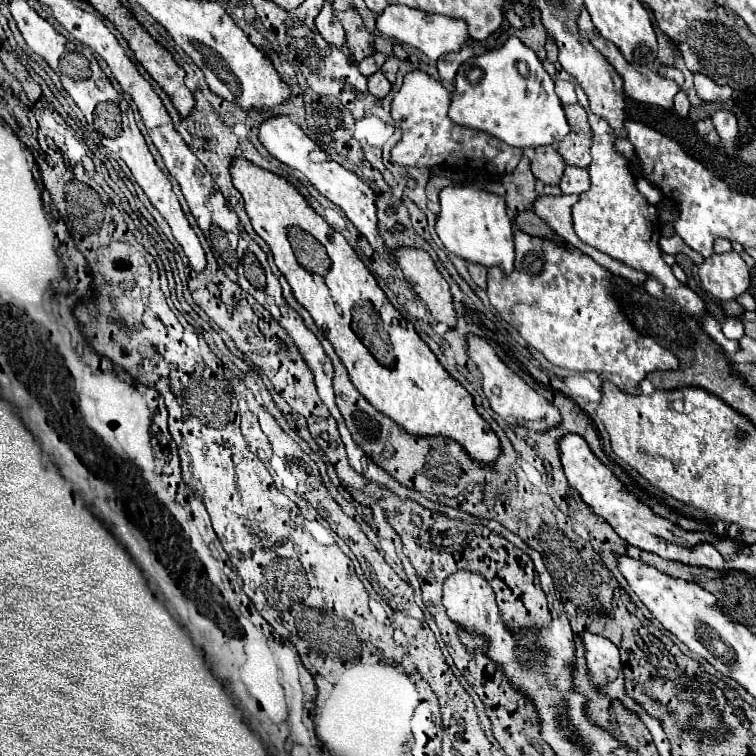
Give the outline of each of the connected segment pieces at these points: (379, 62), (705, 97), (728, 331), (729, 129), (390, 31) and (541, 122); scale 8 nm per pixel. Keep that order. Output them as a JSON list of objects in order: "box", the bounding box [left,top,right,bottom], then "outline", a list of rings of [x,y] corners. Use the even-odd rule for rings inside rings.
[{"box":[358,53,386,77],"outline":[[[374,53],[372,57],[366,57],[364,61],[360,61],[360,63],[358,63],[358,69],[360,69],[360,73],[362,73],[364,77],[370,77],[370,75],[374,75],[376,71],[380,71],[380,67],[384,65],[384,61],[386,61],[386,57],[384,57],[382,53]]]},{"box":[694,75,732,103],"outline":[[[694,75],[694,85],[696,85],[696,93],[702,101],[710,101],[710,103],[718,103],[718,101],[728,101],[732,99],[732,89],[730,87],[720,87],[716,85],[710,77],[706,75]]]},{"box":[722,319,744,339],"outline":[[[726,319],[726,323],[722,325],[722,333],[726,335],[726,339],[740,339],[744,335],[744,327],[740,319]]]},{"box":[710,109,738,145],"outline":[[[722,109],[722,111],[714,113],[714,117],[710,117],[710,119],[712,119],[722,143],[724,145],[734,145],[736,139],[738,139],[738,119],[734,117],[734,113]]]},{"box":[376,5,470,61],"outline":[[[388,5],[384,9],[384,13],[380,13],[376,17],[376,27],[382,35],[392,37],[400,43],[408,43],[416,49],[420,49],[426,57],[430,57],[432,61],[436,61],[440,55],[448,53],[448,51],[458,51],[464,45],[468,45],[470,35],[468,35],[468,25],[462,19],[454,19],[454,17],[444,17],[444,15],[428,15],[424,11],[416,11],[412,7],[406,5]]]},{"box":[448,37,570,149],"outline":[[[510,37],[500,49],[486,51],[460,65],[454,79],[454,93],[452,93],[448,117],[458,125],[480,129],[518,149],[526,149],[526,147],[536,149],[542,145],[558,143],[570,131],[568,121],[564,117],[562,103],[554,93],[552,77],[544,71],[536,53],[530,47],[526,47],[518,37]]]}]

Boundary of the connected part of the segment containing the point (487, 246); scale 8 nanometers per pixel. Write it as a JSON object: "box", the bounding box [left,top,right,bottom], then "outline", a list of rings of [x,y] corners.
{"box":[436,185,514,273],"outline":[[[467,185],[447,186],[440,191],[440,215],[436,221],[436,233],[448,253],[484,267],[502,267],[512,273],[514,267],[514,231],[512,221],[506,215],[506,203],[500,195],[488,193]]]}

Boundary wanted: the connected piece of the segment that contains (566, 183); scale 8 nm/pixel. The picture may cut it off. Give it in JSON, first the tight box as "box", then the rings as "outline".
{"box":[560,167,590,195],"outline":[[[566,167],[564,169],[564,177],[560,183],[560,189],[564,195],[580,195],[590,187],[590,179],[588,179],[588,171],[580,169],[580,167]]]}

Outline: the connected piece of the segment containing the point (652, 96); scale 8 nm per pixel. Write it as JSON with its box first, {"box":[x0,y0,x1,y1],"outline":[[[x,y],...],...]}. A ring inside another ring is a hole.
{"box":[588,33,680,109],"outline":[[[596,33],[590,35],[588,39],[624,79],[624,91],[628,97],[632,97],[634,101],[664,107],[664,109],[674,107],[674,97],[680,91],[680,87],[674,81],[660,77],[656,71],[652,71],[646,65],[628,63],[614,43],[610,43],[608,39]]]}

